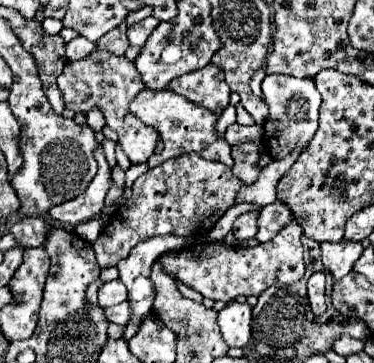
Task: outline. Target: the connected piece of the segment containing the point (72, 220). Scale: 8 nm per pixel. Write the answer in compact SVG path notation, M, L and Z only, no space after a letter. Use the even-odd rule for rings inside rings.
M95 132L95 136L99 140L99 150L95 150L95 158L99 162L97 176L93 178L93 182L87 186L87 190L83 194L75 196L73 200L67 200L59 206L53 206L48 212L52 220L69 226L77 226L81 222L95 218L101 212L105 196L111 188L111 168L101 150L101 142L105 136L103 136L103 132Z

